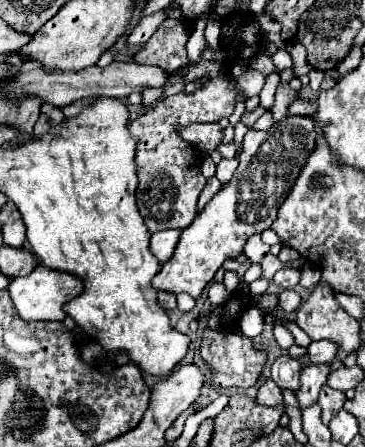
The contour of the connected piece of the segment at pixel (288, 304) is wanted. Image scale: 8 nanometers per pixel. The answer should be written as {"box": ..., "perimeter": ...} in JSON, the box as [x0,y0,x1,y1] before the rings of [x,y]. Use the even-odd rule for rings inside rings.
{"box":[280,289,300,313],"perimeter":[[[286,289],[280,293],[280,307],[286,311],[286,313],[292,313],[296,311],[300,305],[300,295],[294,291],[294,289]]]}

